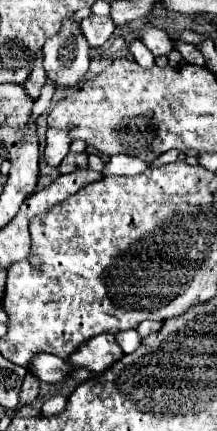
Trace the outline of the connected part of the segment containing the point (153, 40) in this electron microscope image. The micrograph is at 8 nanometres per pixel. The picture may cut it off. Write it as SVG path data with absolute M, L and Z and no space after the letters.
M147 28L141 32L139 40L155 54L155 56L169 56L169 52L173 50L173 42L169 40L169 36L165 34L165 30L161 28Z

